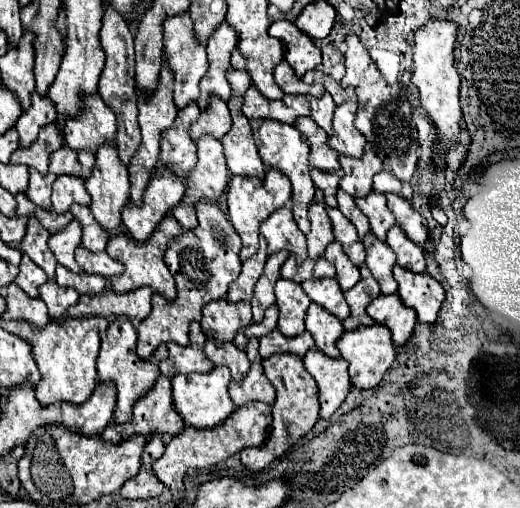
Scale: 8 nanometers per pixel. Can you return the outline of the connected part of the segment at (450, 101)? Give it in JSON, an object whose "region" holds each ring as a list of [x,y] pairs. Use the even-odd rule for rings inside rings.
{"region":[[[432,19],[414,35],[414,75],[412,85],[420,93],[422,111],[432,119],[436,127],[436,141],[432,145],[432,163],[436,171],[446,169],[446,155],[450,149],[458,145],[456,137],[460,135],[460,121],[462,121],[462,109],[458,101],[460,91],[460,75],[454,67],[454,41],[456,41],[458,27],[450,21],[438,21]]]}

